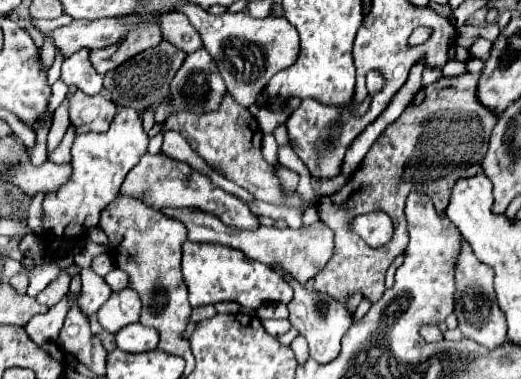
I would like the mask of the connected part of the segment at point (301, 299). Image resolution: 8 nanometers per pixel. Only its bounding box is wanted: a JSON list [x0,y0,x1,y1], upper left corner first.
[276,267,354,363]

